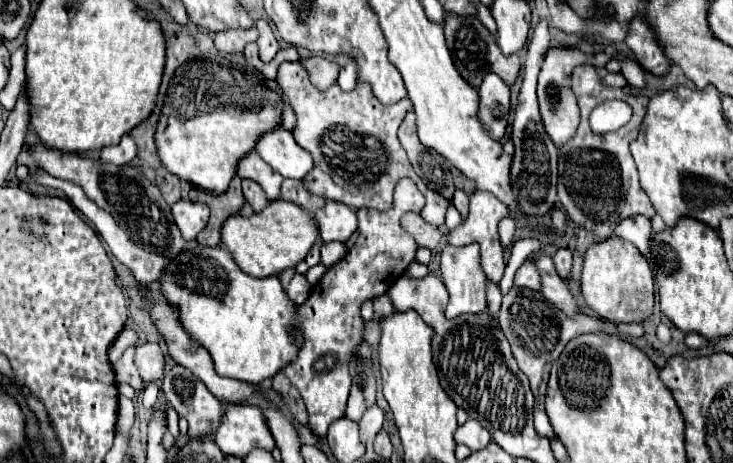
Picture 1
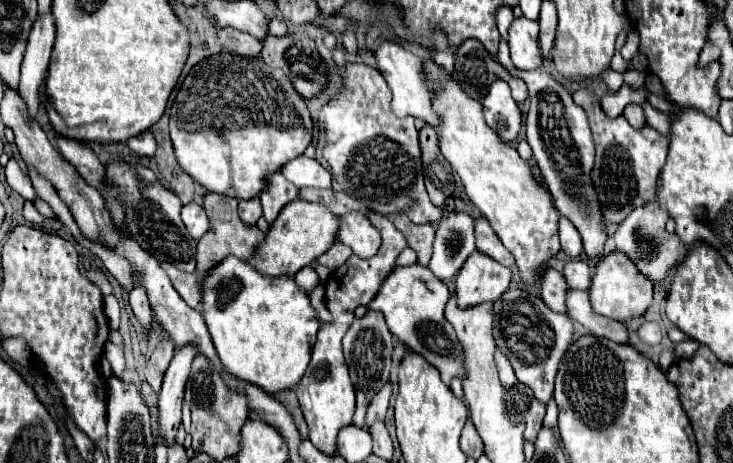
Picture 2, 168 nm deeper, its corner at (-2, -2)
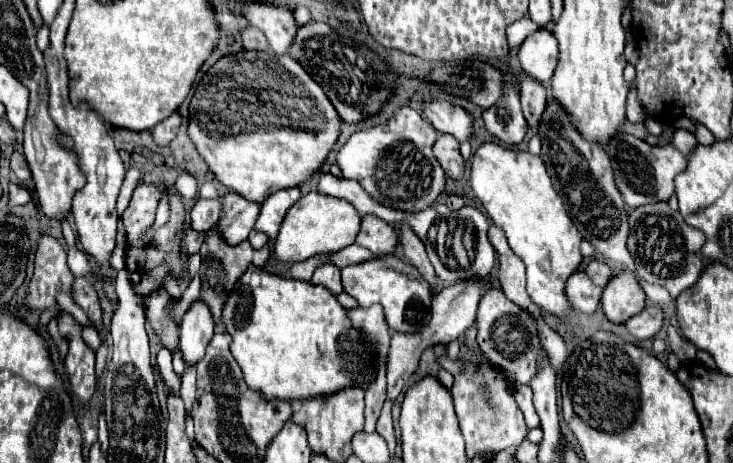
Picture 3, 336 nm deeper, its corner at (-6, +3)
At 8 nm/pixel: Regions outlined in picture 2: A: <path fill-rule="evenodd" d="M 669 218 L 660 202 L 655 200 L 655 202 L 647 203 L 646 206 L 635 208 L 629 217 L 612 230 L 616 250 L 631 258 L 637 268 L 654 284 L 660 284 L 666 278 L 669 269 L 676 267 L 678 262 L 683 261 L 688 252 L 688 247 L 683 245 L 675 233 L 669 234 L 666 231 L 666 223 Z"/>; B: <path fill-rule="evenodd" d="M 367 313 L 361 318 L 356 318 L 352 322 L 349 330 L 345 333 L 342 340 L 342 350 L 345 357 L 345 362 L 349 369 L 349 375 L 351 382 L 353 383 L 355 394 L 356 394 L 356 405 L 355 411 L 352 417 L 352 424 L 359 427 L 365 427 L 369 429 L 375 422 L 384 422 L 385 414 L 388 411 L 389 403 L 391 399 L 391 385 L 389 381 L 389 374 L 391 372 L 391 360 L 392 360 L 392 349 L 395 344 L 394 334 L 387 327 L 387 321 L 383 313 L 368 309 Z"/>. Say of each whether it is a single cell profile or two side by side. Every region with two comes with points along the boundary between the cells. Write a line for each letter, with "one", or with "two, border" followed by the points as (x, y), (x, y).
A: one
B: two, border (388, 383), (368, 403), (363, 421), (364, 426)

